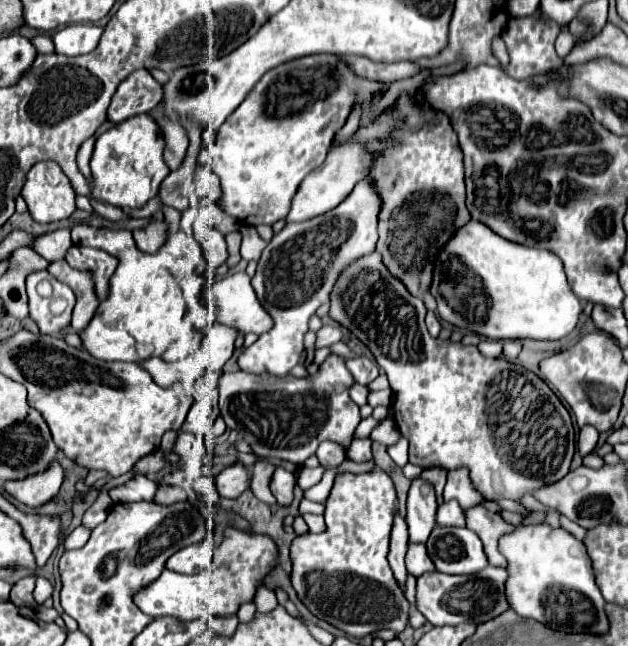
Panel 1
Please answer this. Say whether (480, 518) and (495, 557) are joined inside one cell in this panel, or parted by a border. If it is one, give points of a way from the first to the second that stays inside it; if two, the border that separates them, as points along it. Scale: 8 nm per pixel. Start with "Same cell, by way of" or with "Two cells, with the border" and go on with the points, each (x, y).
Same cell, by way of (486, 538)

